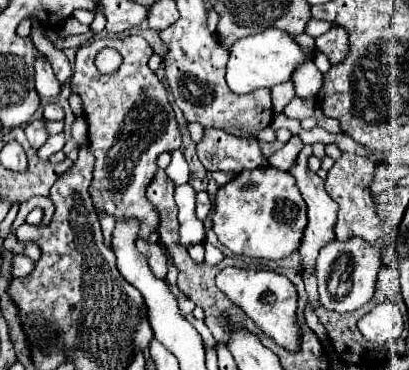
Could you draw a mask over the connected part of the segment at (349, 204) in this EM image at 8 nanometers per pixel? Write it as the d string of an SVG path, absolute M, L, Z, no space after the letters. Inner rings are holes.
M344 151L340 155L340 159L336 161L336 165L328 171L326 193L338 203L338 225L334 227L334 233L336 233L336 239L340 239L340 241L346 241L352 235L358 235L358 237L374 243L376 239L382 237L382 221L374 211L374 199L368 191L374 167L376 165L368 157Z

